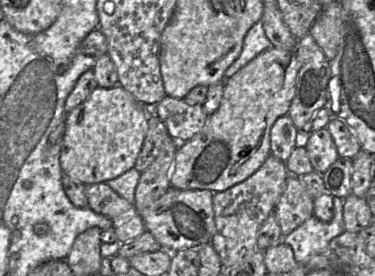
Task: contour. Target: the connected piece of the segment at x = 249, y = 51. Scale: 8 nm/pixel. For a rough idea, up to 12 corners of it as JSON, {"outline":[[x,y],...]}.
{"outline":[[259,20],[245,35],[241,53],[225,71],[232,77],[273,46]]}

